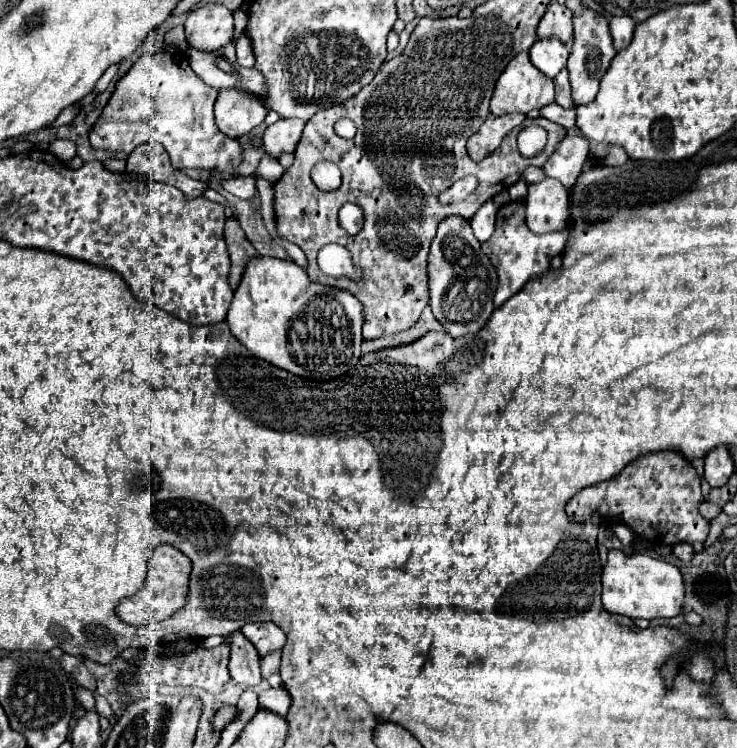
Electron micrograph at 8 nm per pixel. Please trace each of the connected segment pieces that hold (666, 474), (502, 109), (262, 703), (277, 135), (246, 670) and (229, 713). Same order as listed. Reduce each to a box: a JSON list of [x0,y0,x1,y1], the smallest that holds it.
[[567,451,709,545],[491,53,555,115],[259,689,291,707],[263,119,305,157],[229,633,261,687],[213,707,237,729]]

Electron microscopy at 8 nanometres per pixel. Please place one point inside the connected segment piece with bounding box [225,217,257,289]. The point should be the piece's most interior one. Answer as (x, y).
(240, 249)

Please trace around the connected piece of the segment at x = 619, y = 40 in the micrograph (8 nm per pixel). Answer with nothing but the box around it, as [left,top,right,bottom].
[611,17,635,51]

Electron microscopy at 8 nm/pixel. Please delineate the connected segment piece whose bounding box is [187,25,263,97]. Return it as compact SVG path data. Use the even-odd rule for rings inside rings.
M237 25L233 41L217 51L199 51L195 47L187 49L187 59L191 69L211 87L235 87L241 91L251 91L253 95L263 97L263 75L255 69L245 69L235 61L235 41L241 35Z

